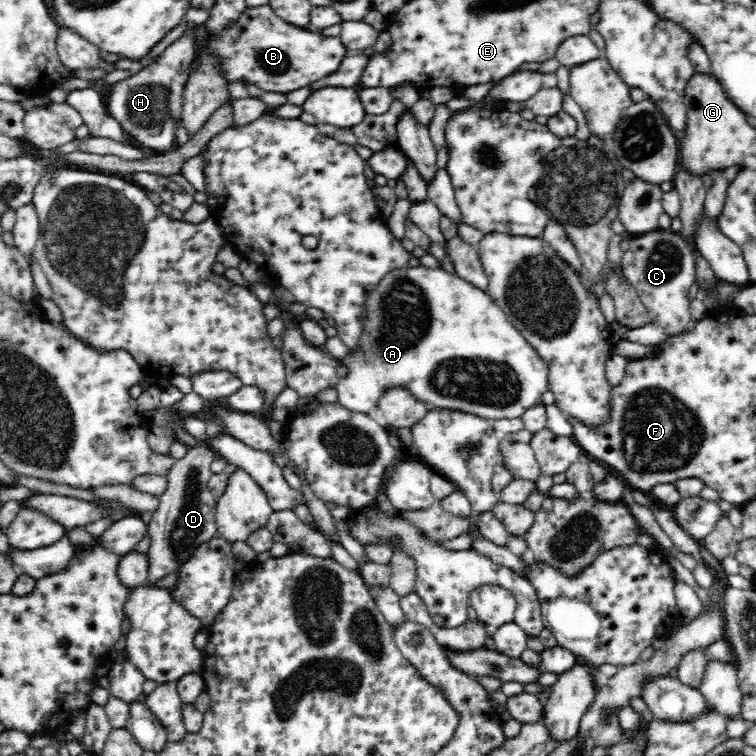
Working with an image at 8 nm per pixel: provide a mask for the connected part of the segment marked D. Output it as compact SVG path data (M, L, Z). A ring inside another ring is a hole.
M206 444L194 449L188 448L187 454L170 467L170 470L165 474L167 478L167 486L164 492L158 496L158 506L153 510L151 521L148 524L148 535L151 538L151 546L146 553L148 555L149 580L146 586L150 586L149 582L157 581L158 579L168 576L176 569L184 564L192 553L205 542L214 538L218 534L217 524L215 519L217 498L210 491L208 482L212 476L210 464L218 456L211 451Z

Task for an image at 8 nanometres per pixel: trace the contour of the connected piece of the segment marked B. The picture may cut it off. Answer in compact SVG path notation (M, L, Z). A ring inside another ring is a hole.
M269 4L246 8L226 32L210 38L210 47L223 58L222 69L228 81L244 78L264 91L285 94L332 76L350 53L341 37L326 36L311 27L294 26L278 18Z

